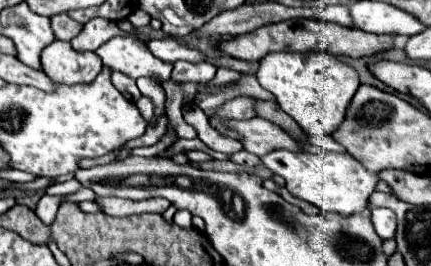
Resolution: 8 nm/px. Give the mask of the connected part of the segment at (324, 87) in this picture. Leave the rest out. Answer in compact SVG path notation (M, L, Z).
M315 51L269 53L259 63L257 81L263 89L273 93L279 107L291 115L309 137L331 135L345 119L349 101L361 85L353 67L341 63L335 55Z

